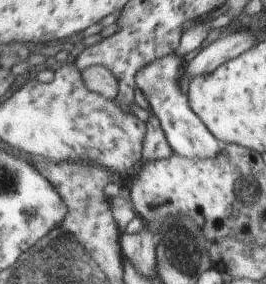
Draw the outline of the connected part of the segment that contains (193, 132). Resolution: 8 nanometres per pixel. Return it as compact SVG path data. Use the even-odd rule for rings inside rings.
M176 53L158 59L139 72L139 87L150 102L153 113L161 120L175 154L195 159L209 159L221 151L223 143L207 129L202 118L191 109L188 96L181 90L179 81L187 60L188 57L185 55L179 57Z

